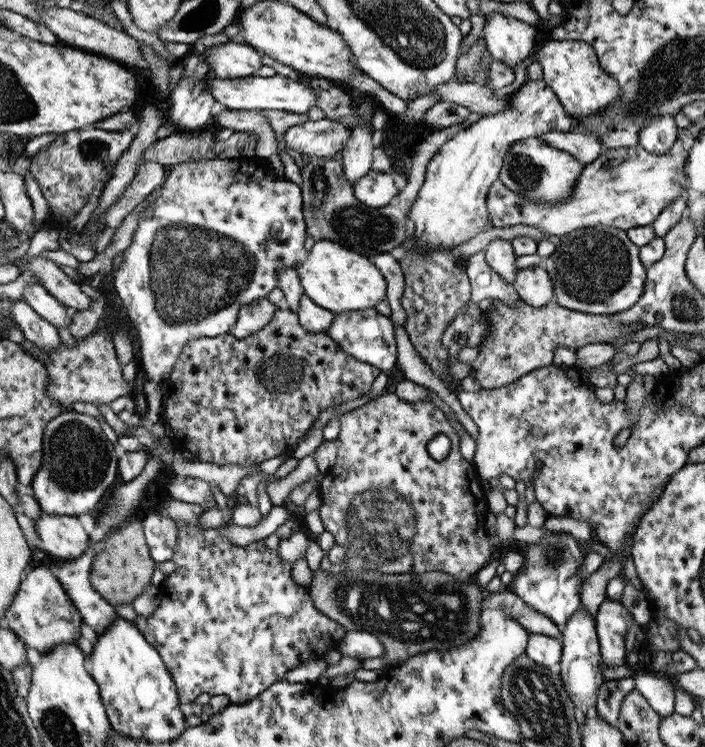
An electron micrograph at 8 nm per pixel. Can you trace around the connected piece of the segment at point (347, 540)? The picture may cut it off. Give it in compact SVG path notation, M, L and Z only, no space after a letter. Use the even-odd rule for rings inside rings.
M384 392L384 394L371 400L361 408L340 415L338 418L341 424L339 431L340 447L338 448L334 465L329 469L327 477L320 482L318 491L321 503L324 504L324 506L320 506L318 510L322 523L324 524L324 531L328 530L328 532L333 534L335 538L334 544L343 546L345 550L348 548L352 554L352 560L348 561L346 561L345 555L345 560L339 568L348 570L373 568L374 570L386 574L418 574L440 571L448 573L452 575L452 577L460 579L460 581L474 580L478 571L489 563L490 556L492 556L492 543L488 538L486 526L484 525L485 519L490 512L489 503L486 500L485 489L482 486L482 478L479 473L474 470L473 463L468 462L468 460L461 456L459 450L459 434L454 427L450 425L448 420L446 420L444 413L430 402L404 402L399 400L395 394ZM443 433L452 441L452 448L446 458L437 461L430 457L428 444L436 436Z

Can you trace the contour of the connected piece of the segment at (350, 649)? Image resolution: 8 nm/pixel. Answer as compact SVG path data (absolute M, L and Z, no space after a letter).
M347 631L337 649L343 656L358 662L383 657L384 646L374 634L360 631Z

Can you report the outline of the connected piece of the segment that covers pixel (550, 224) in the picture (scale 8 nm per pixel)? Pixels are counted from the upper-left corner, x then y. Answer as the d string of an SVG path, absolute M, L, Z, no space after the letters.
M676 142L666 154L652 154L638 145L636 148L616 148L604 151L582 169L576 188L568 199L560 203L534 203L526 197L508 189L499 179L490 185L486 204L490 214L490 223L496 228L510 226L532 226L544 234L564 237L574 229L602 226L616 227L622 230L637 226L651 225L658 215L686 192L684 173L687 146Z

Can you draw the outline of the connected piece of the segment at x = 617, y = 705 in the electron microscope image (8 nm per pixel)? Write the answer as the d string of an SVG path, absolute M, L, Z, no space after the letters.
M634 676L625 679L604 681L598 689L598 698L595 704L600 717L606 719L612 727L616 727L620 716L622 701L628 692L635 689Z

